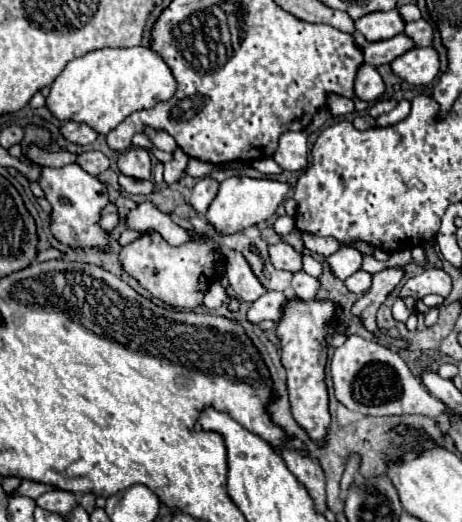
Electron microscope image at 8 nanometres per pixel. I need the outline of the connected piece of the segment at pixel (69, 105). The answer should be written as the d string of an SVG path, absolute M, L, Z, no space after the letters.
M147 46L101 48L71 60L55 78L45 98L45 108L65 122L81 122L97 134L109 134L129 114L165 102L175 92L175 80L163 58Z

